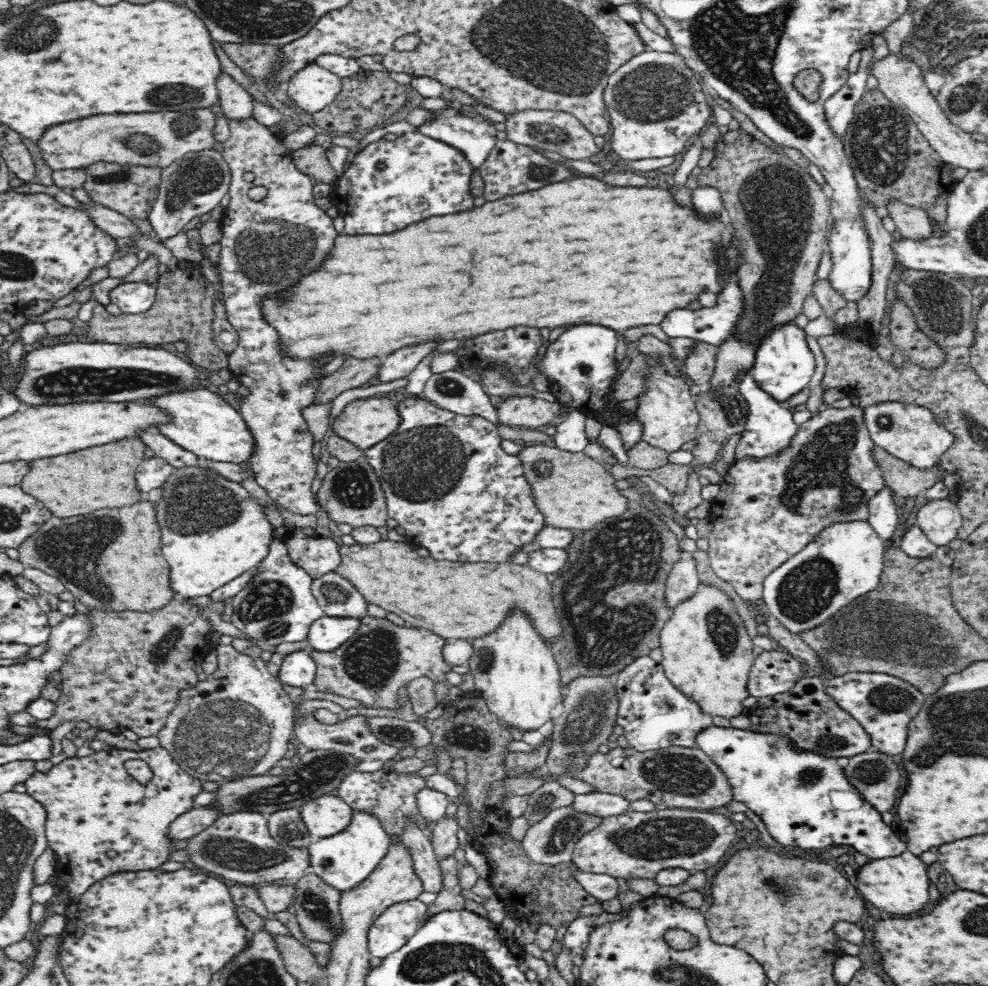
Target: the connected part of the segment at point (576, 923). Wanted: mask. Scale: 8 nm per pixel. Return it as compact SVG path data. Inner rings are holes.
M603 911L599 915L591 915L570 921L561 939L564 950L569 950L571 954L575 955L575 958L579 957L588 944L590 929L597 924L611 921L620 915L619 913L612 914Z

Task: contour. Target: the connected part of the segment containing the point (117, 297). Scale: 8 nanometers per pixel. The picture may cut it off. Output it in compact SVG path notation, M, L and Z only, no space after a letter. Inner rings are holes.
M132 282L122 284L109 294L112 304L116 304L124 314L146 312L155 301L157 284L147 282Z

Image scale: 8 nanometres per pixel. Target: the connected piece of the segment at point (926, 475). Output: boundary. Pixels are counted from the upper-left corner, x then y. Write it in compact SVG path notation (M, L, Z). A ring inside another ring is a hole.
M879 446L874 448L876 463L882 469L882 476L898 498L915 498L938 482L943 482L944 471L938 466L932 468L913 467L897 459Z

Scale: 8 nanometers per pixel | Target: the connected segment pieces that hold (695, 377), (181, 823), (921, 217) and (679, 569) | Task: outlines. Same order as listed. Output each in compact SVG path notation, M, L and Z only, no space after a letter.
M702 341L694 342L692 352L684 360L686 376L703 388L715 372L716 355L719 348Z
M213 806L197 807L181 814L170 824L168 828L168 839L180 841L187 840L202 832L219 817Z
M888 199L887 202L888 204L882 207L883 214L888 215L894 221L894 225L902 237L924 240L924 238L933 236L926 210L915 208L898 199Z
M685 554L675 562L666 582L666 601L670 608L691 597L700 582L694 555Z

